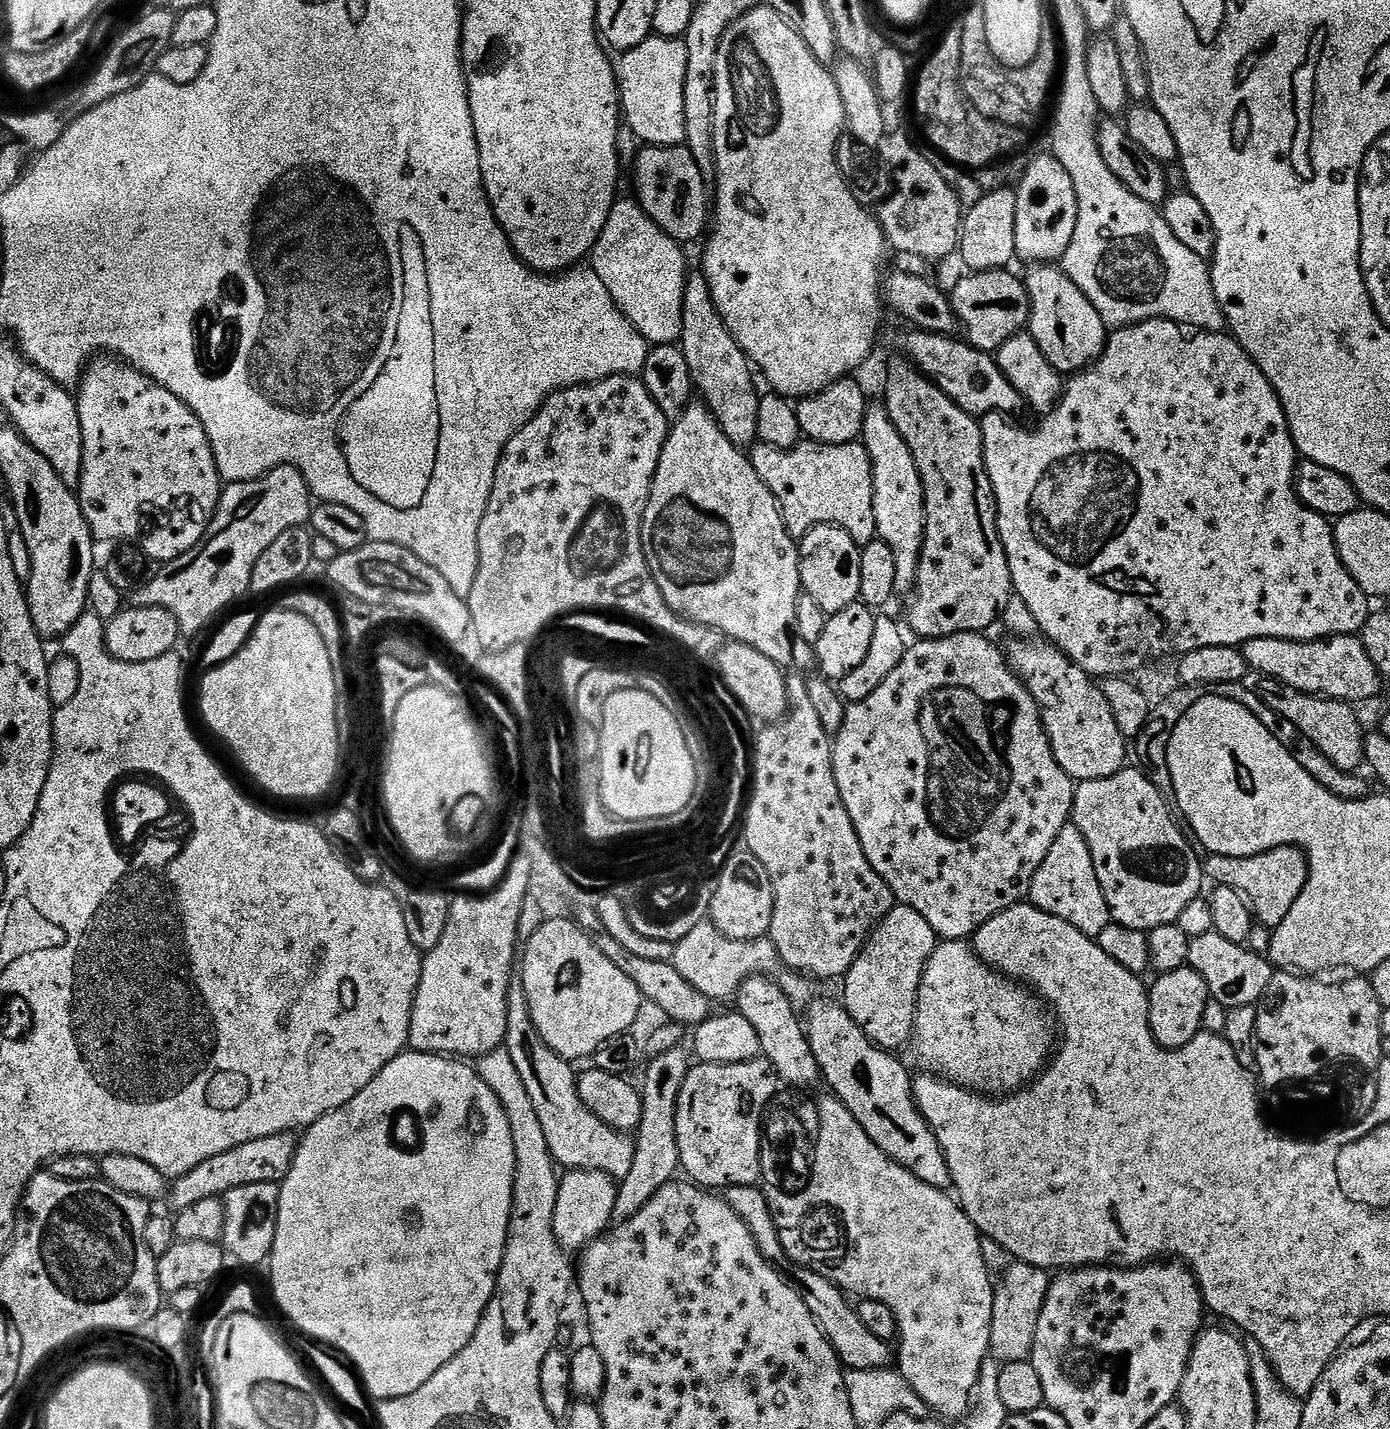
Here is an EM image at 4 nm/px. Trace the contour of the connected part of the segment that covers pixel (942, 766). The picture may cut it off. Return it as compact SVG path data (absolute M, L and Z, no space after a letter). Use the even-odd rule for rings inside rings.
M959 632L953 636L943 636L937 640L917 639L915 641L917 644L913 648L911 645L905 651L902 662L894 670L894 674L890 674L890 678L886 678L886 682L882 682L882 686L878 686L878 690L874 690L874 694L870 694L870 698L866 698L857 704L848 704L846 718L842 722L842 730L835 736L832 745L832 765L834 766L834 778L838 782L838 794L842 794L846 814L850 814L850 822L854 822L854 830L862 842L862 850L866 854L870 866L874 866L874 870L884 879L886 886L890 886L890 890L899 903L918 910L918 914L922 914L922 918L926 918L926 922L936 931L936 935L940 940L968 940L975 937L976 931L990 918L994 918L994 914L1021 903L1031 893L1032 879L1034 874L1038 874L1038 866L1042 866L1042 862L1046 862L1046 854L1050 854L1050 846L1054 846L1054 838L1058 838L1058 834L1062 834L1062 830L1072 819L1072 803L1076 793L1076 784L1072 777L1066 774L1066 770L1062 770L1062 766L1058 766L1058 758L1054 758L1050 738L1046 734L1044 723L1040 717L1040 707L1036 705L1030 690L1026 690L1026 686L1020 681L1020 677L1013 672L1007 655L1001 649L999 652L986 637L987 635L978 632Z

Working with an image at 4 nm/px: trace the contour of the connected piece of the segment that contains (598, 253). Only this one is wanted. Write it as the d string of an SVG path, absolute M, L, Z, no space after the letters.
M617 199L610 210L610 218L606 218L606 226L602 226L602 234L590 253L590 267L602 278L606 290L610 290L610 298L626 314L626 318L644 335L649 345L676 344L683 332L683 296L686 290L690 268L684 261L685 249L674 238L670 238L640 208L635 199Z

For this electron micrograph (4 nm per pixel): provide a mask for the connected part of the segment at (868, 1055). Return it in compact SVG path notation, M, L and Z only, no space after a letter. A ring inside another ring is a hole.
M826 1000L814 1001L809 1006L807 1014L804 1014L804 1027L812 1052L816 1056L816 1062L819 1064L821 1077L830 1086L829 1091L850 1110L858 1120L858 1124L873 1139L874 1144L888 1157L906 1166L910 1174L914 1174L914 1178L922 1178L926 1186L951 1189L950 1166L945 1160L945 1155L942 1154L941 1144L934 1137L934 1132L930 1130L924 1116L917 1110L912 1090L914 1083L912 1074L909 1074L907 1068L895 1057L897 1055L873 1043L839 1003L832 1004Z

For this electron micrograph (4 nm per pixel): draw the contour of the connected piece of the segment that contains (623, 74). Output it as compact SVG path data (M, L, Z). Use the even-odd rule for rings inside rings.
M655 34L623 53L615 61L616 81L620 87L622 120L636 136L637 141L658 148L675 148L686 138L686 105L682 90L686 90L686 46L683 39L675 40Z

